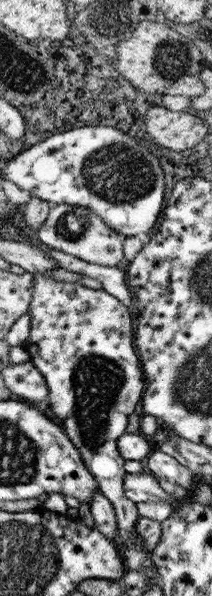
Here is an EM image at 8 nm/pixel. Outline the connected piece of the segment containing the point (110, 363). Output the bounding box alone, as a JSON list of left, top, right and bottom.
[24,274,154,571]

